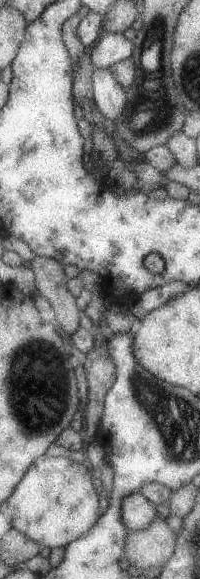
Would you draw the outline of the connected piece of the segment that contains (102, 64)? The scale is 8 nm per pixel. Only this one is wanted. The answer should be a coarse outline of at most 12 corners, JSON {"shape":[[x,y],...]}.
{"shape":[[108,33],[93,49],[97,68],[131,59],[136,42]]}

